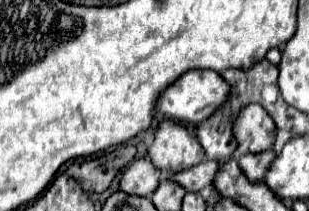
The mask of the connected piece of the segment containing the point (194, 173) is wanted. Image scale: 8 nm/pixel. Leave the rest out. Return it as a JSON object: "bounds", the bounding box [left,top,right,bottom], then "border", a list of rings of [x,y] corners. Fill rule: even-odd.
{"bounds":[170,161,218,193],"border":[[[204,161],[200,165],[174,173],[170,179],[174,179],[176,185],[182,185],[182,189],[198,193],[204,187],[212,187],[212,179],[216,171],[218,171],[218,161]]]}

